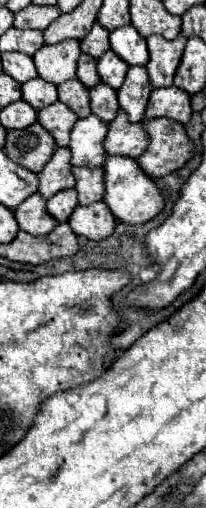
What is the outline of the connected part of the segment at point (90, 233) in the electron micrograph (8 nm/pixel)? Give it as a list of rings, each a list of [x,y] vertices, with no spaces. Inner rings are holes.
[[[95,202],[91,206],[77,206],[69,218],[69,226],[77,236],[85,236],[89,240],[103,240],[115,230],[115,216],[103,202]]]

